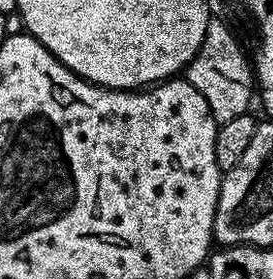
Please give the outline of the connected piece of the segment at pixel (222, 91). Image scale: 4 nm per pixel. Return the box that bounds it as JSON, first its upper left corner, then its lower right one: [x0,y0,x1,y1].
[187,19,255,123]

